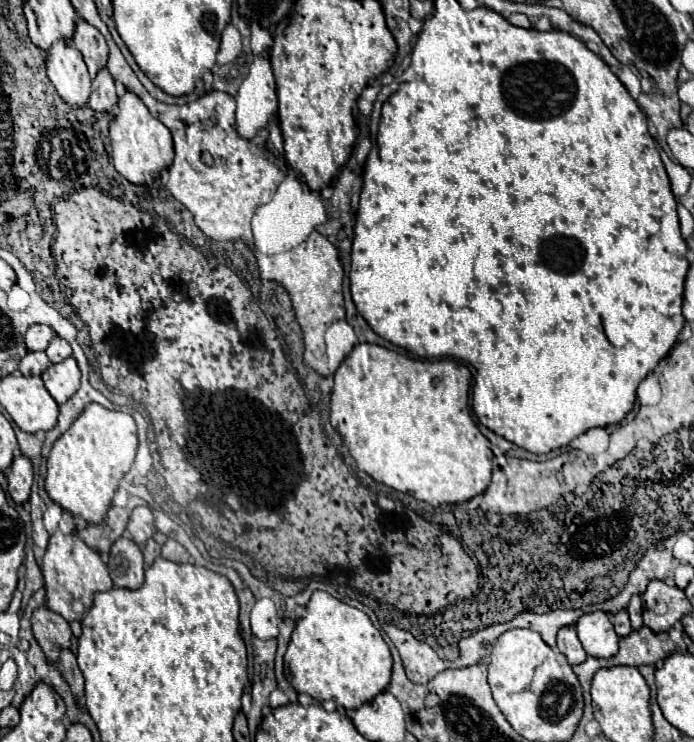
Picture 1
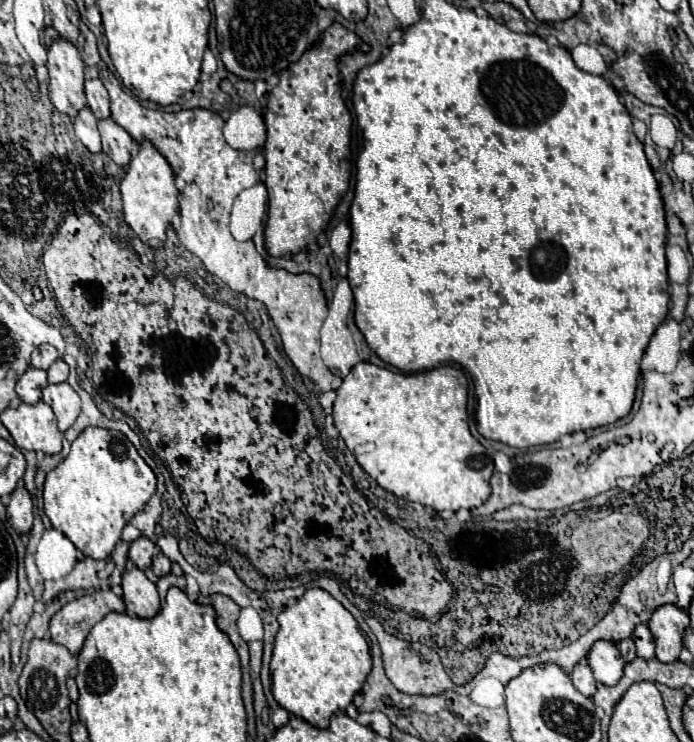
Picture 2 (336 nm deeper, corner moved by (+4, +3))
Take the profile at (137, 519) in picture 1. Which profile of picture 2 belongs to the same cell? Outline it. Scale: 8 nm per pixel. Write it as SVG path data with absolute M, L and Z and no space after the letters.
M138 536L138 538L130 544L130 552L128 552L130 562L136 564L136 566L142 568L142 570L146 570L146 568L150 566L154 554L156 554L156 544L154 544L150 538L146 538L146 536Z

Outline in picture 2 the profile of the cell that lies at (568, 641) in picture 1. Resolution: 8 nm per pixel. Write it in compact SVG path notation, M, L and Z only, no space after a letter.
M580 662L574 666L572 674L570 674L574 686L584 694L584 696L592 696L596 692L596 680L592 676L592 670L588 668L586 662Z

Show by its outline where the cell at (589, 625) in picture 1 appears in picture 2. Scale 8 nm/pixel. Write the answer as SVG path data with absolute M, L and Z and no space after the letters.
M598 640L596 644L592 644L588 652L588 664L594 672L596 682L612 686L622 678L622 670L626 662L620 656L620 650L616 648L616 644L608 640Z

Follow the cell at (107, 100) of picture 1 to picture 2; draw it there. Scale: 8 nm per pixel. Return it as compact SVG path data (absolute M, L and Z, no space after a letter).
M104 118L104 120L98 120L98 130L100 130L100 136L102 136L102 150L120 166L128 166L130 158L132 158L132 152L136 148L136 142L134 138L124 130L120 128L114 118Z

